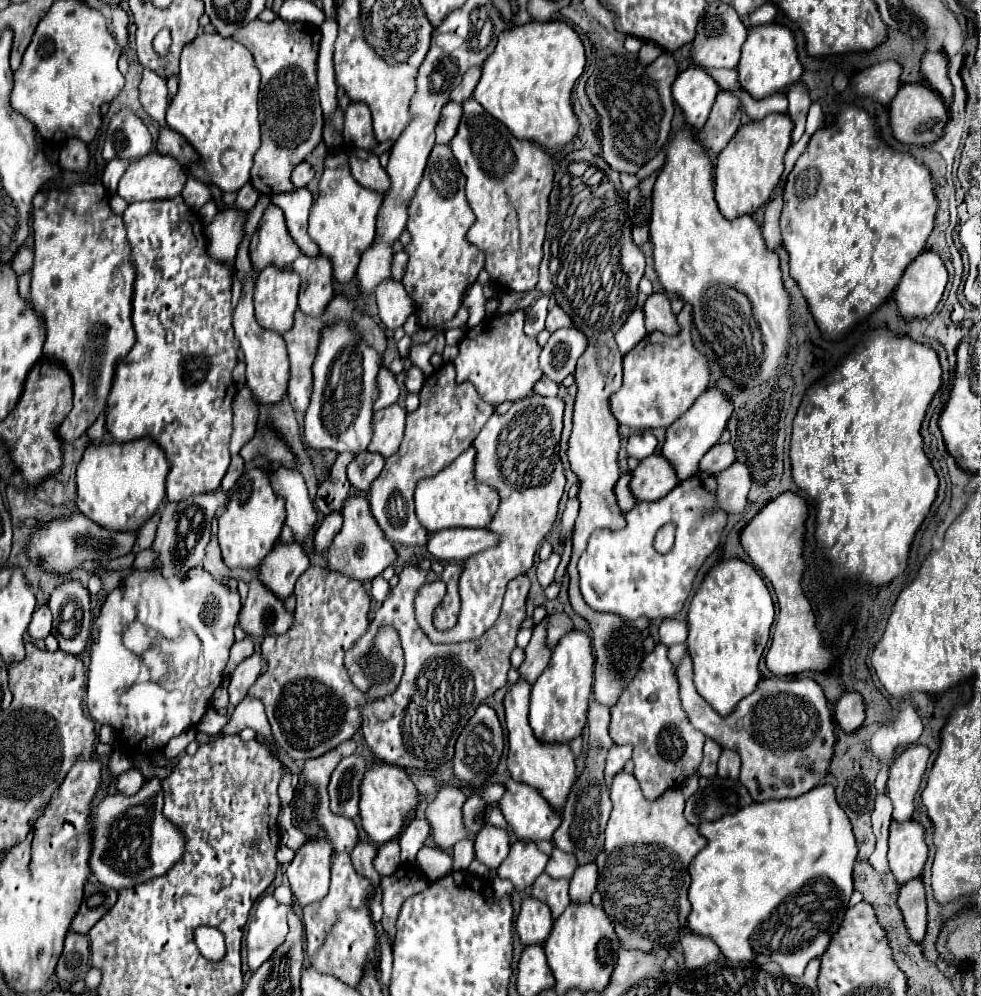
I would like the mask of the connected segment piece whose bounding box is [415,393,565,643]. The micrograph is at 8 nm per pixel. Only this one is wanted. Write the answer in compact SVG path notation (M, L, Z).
M535 393L529 399L513 403L505 415L493 413L479 431L473 443L477 449L475 475L493 485L501 495L499 511L493 517L493 523L489 523L489 531L499 533L503 541L465 561L465 571L459 579L461 613L453 629L439 631L433 627L433 611L445 597L443 583L433 581L421 587L415 599L415 615L419 627L433 643L463 643L479 639L497 621L507 583L533 567L535 553L551 531L565 489L565 469L559 457L563 409L563 399L545 399Z

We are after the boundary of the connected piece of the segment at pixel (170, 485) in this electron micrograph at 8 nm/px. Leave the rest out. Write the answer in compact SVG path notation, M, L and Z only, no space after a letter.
M181 197L131 203L123 213L123 223L137 269L133 293L133 327L137 343L117 365L107 399L105 427L117 443L133 441L145 435L157 439L171 467L167 477L167 501L181 501L189 495L219 489L231 461L231 403L235 397L231 371L237 365L239 351L231 327L231 275L225 267L217 267L217 263L205 255L203 223Z

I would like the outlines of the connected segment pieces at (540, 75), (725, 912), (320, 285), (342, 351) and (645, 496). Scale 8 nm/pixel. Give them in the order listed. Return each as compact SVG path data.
M531 21L499 35L495 51L483 63L483 75L473 99L517 139L533 141L555 157L579 131L579 119L571 105L571 89L583 69L585 49L573 27L563 21Z
M819 785L797 799L751 803L725 819L701 823L699 833L707 839L707 847L689 865L691 913L687 923L691 931L711 937L729 961L777 963L783 975L801 977L805 965L827 951L853 893L857 843L849 817L835 799L835 789Z
M299 255L291 267L301 277L299 311L305 317L321 317L325 307L333 299L333 267L331 267L331 261L323 255L317 255L317 257Z
M337 323L323 331L319 353L313 365L313 393L305 413L305 443L313 449L333 449L337 453L361 453L371 441L371 403L377 395L375 377L381 355L369 349L359 333L349 333L347 323Z
M651 455L643 459L635 471L631 471L631 493L639 501L657 501L677 487L679 477L673 465L663 455Z

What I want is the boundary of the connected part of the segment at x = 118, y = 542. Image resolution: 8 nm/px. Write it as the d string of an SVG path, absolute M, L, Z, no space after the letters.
M77 513L63 521L53 521L47 527L41 527L29 541L29 555L31 559L45 559L45 565L53 573L63 573L77 569L83 561L109 561L117 557L125 557L133 551L133 545L137 541L135 531L109 531L107 527L101 527L93 523L91 519L85 519L85 515Z

